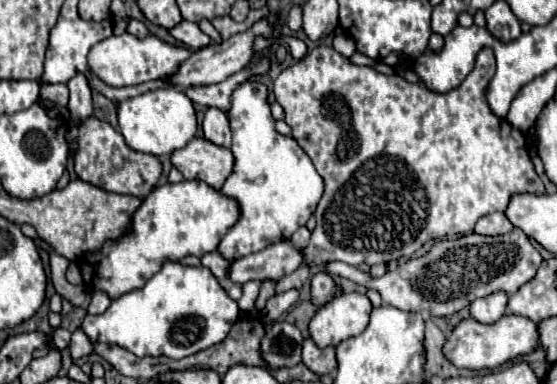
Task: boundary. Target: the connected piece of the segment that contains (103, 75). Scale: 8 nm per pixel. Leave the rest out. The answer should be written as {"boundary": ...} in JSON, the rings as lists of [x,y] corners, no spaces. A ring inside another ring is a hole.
{"boundary":[[[122,33],[122,35],[112,35],[102,43],[96,43],[90,49],[88,65],[90,65],[90,71],[98,75],[106,85],[126,87],[126,85],[140,85],[152,79],[172,75],[178,69],[178,63],[186,61],[188,57],[190,57],[190,51],[186,47],[170,45],[152,33],[146,35],[144,39],[130,33]]]}

